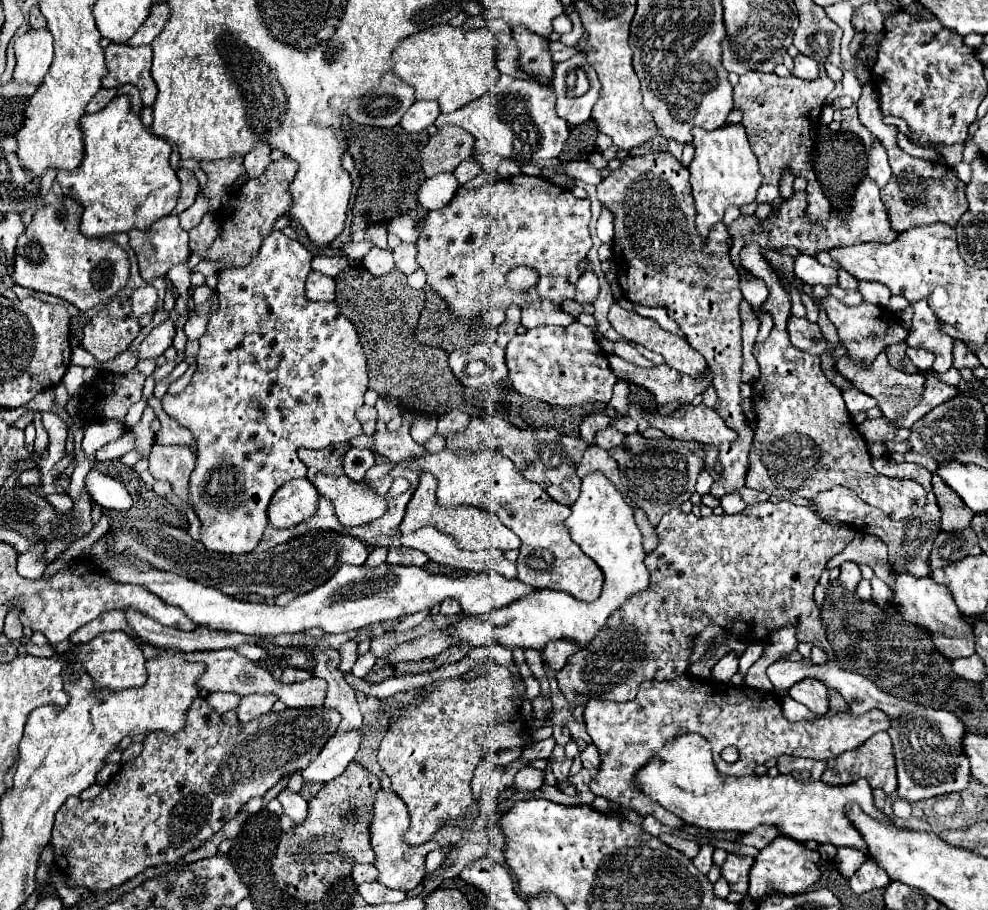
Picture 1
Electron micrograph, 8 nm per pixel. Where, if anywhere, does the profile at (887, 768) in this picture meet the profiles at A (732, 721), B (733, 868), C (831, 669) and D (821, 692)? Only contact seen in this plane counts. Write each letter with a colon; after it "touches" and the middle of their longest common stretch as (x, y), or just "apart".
A: touches (858, 746)
B: apart
C: touches (895, 759)
D: apart

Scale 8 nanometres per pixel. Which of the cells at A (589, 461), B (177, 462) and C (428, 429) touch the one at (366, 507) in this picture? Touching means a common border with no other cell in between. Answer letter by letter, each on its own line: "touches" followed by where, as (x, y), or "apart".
A: apart
B: apart
C: apart

